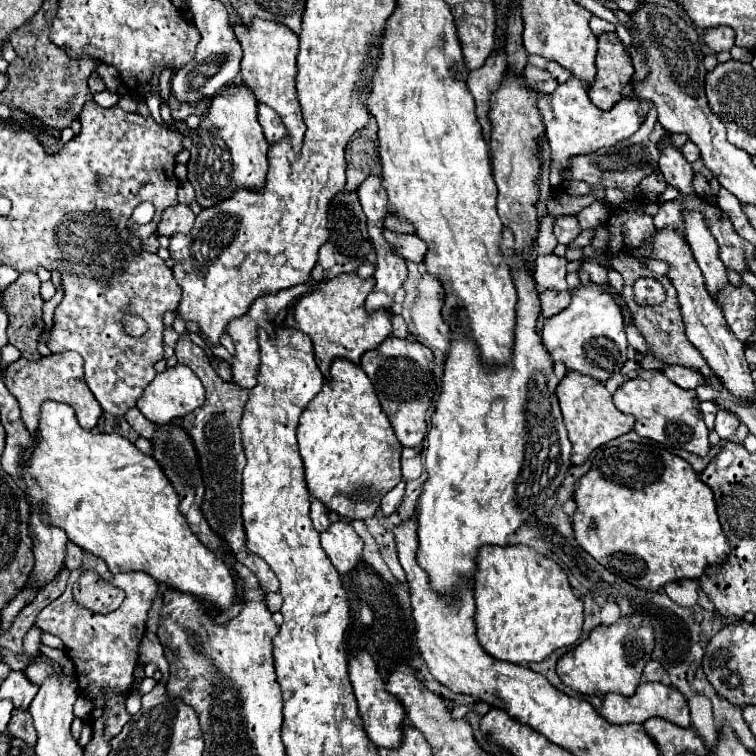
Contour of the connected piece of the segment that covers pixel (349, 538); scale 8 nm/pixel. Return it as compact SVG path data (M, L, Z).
M338 520L330 524L330 528L320 534L320 542L322 542L324 552L328 554L328 558L332 560L334 568L340 574L350 572L362 558L364 542L356 534L350 522Z

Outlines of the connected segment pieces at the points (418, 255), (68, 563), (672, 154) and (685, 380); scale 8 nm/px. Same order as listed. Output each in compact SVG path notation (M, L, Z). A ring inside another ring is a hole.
M384 230L384 238L396 250L396 254L400 254L404 260L410 260L416 264L422 262L426 246L418 238L414 238L414 234L396 234L396 232Z
M74 542L68 544L68 550L66 550L66 558L64 558L64 566L68 570L74 570L74 568L80 568L82 566L82 558L84 558L84 550L80 546L76 546Z
M664 134L660 138L660 142L656 144L660 150L660 170L666 176L666 184L672 184L680 190L682 196L694 196L694 188L692 188L692 168L690 162L684 160L682 150L678 150L676 146L672 146L670 142L670 134Z
M664 366L662 374L666 374L680 388L696 388L704 384L704 376L700 376L698 370L684 368L684 366Z

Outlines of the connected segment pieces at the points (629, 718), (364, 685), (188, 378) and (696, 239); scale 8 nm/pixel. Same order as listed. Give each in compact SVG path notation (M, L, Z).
M642 682L636 690L634 696L626 698L626 696L620 696L620 694L606 694L604 698L604 704L600 708L600 714L610 722L610 724L642 724L646 722L648 718L652 716L660 716L676 726L682 726L682 728L688 728L690 726L690 708L688 708L688 702L686 698L672 686L664 686L660 682Z
M354 652L350 658L350 682L354 686L354 694L358 700L358 710L360 718L364 722L364 730L368 738L378 746L378 748L400 748L404 740L404 722L406 722L406 710L400 704L400 700L386 692L384 682L378 676L378 668L374 658L368 652Z
M176 364L174 368L168 368L160 374L156 374L156 378L148 384L148 388L144 388L144 394L138 402L140 412L152 420L152 422L170 422L174 418L182 418L190 412L194 412L196 408L200 408L204 404L206 396L204 396L204 386L200 382L200 378L186 366Z
M692 212L686 220L686 242L704 274L706 290L716 300L730 282L728 272L718 258L718 242L710 236L700 212Z

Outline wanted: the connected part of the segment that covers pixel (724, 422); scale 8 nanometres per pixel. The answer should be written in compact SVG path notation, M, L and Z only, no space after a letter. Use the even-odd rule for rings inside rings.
M718 410L714 430L718 432L718 436L720 436L724 442L728 442L728 440L734 438L734 434L736 434L736 430L738 430L738 424L740 424L740 422L738 422L738 418L736 418L734 414L724 412L724 410Z

